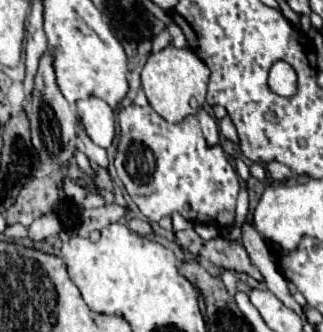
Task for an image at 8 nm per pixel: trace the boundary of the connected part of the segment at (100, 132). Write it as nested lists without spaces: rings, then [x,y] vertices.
[[[96,96],[78,100],[76,110],[78,110],[80,122],[86,128],[92,142],[102,148],[108,148],[112,144],[114,128],[116,128],[114,110],[102,98],[96,98]]]

